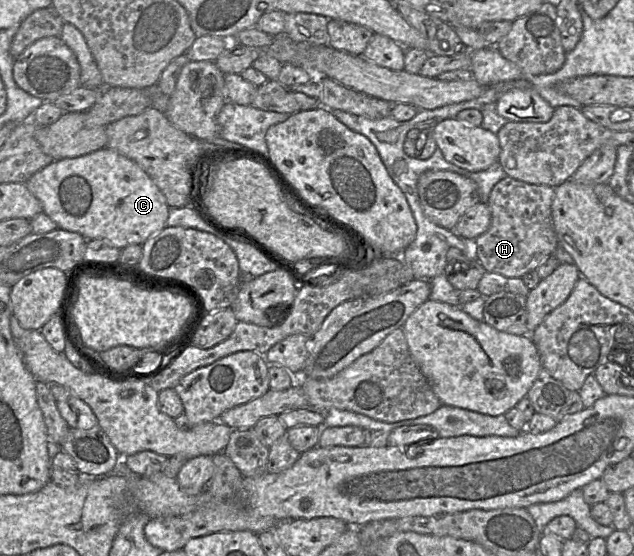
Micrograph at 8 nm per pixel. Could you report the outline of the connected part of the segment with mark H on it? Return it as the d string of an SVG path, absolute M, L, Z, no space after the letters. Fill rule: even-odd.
M508 175L495 184L487 201L491 210L490 227L476 238L477 260L487 272L521 278L554 255L559 245L552 223L554 195L555 188L551 186L529 184Z

